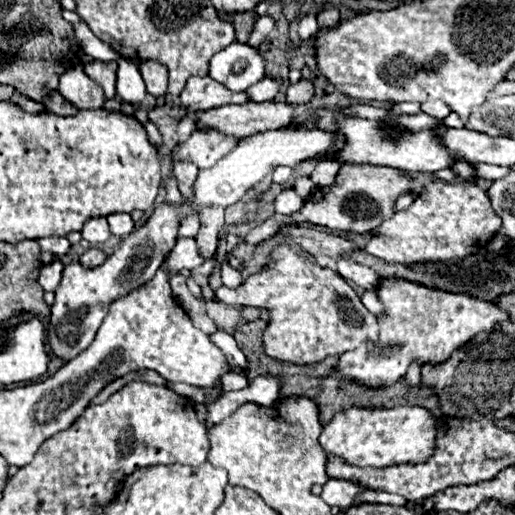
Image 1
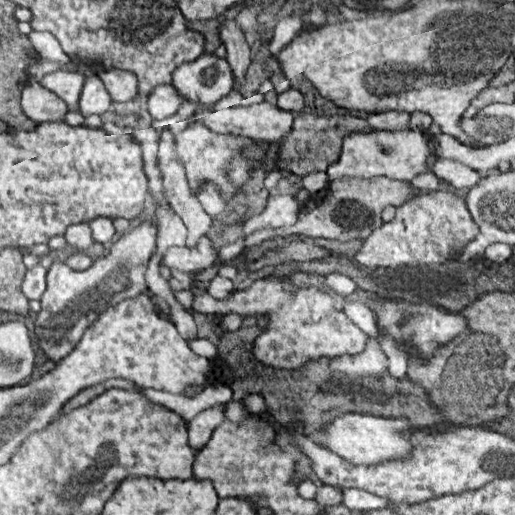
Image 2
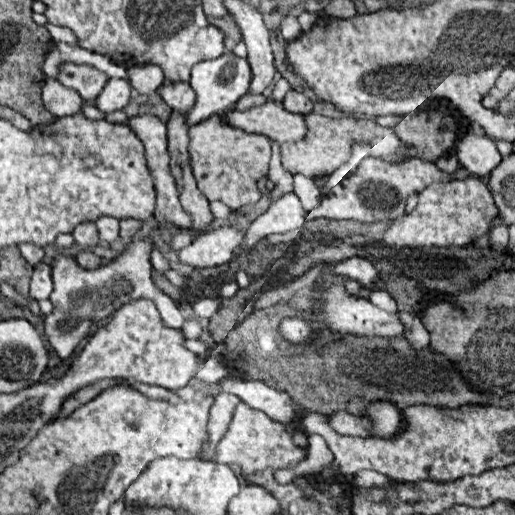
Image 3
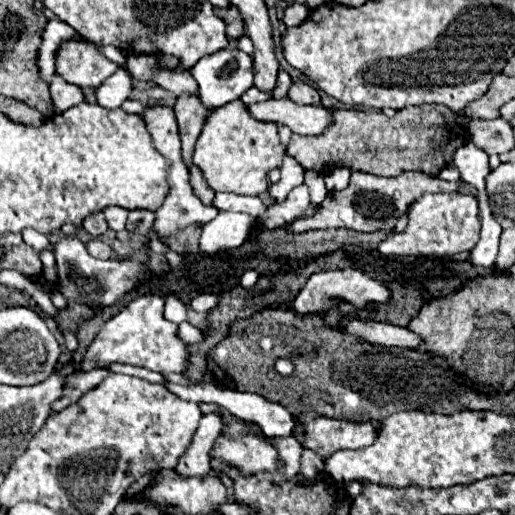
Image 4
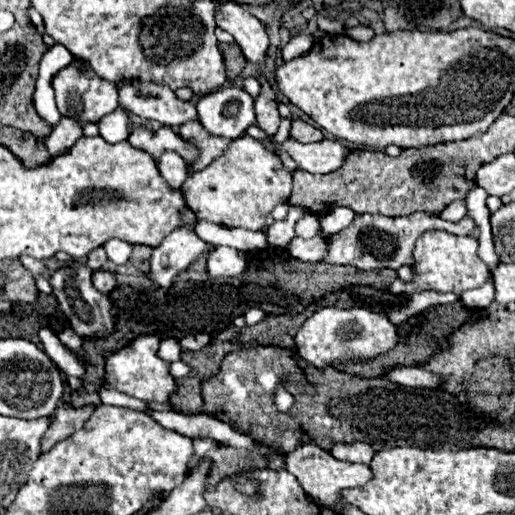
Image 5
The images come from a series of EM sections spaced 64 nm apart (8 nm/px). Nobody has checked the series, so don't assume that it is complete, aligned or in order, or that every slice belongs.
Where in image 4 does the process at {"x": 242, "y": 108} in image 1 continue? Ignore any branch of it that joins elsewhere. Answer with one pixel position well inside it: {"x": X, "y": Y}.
{"x": 307, "y": 121}

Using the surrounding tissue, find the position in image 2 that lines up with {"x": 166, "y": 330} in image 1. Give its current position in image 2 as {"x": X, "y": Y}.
{"x": 153, "y": 340}

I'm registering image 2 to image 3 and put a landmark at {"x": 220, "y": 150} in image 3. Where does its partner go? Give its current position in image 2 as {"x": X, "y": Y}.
{"x": 213, "y": 149}

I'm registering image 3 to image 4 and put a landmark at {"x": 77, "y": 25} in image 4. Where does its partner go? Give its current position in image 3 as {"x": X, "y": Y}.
{"x": 69, "y": 35}

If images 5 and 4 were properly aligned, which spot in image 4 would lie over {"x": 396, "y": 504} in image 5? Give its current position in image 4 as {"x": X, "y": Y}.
{"x": 397, "y": 466}

